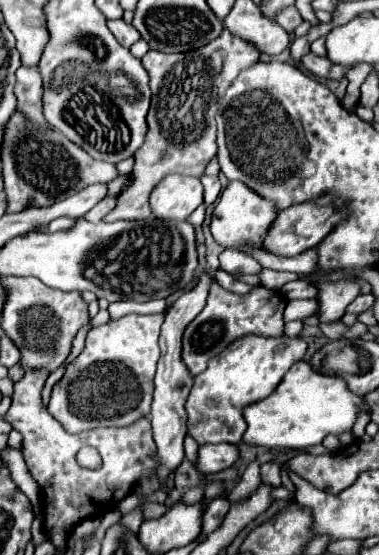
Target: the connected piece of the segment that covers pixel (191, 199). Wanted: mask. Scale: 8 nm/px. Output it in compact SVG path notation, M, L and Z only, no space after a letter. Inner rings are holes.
M168 174L150 194L150 208L162 220L186 220L202 204L202 184L198 178Z

